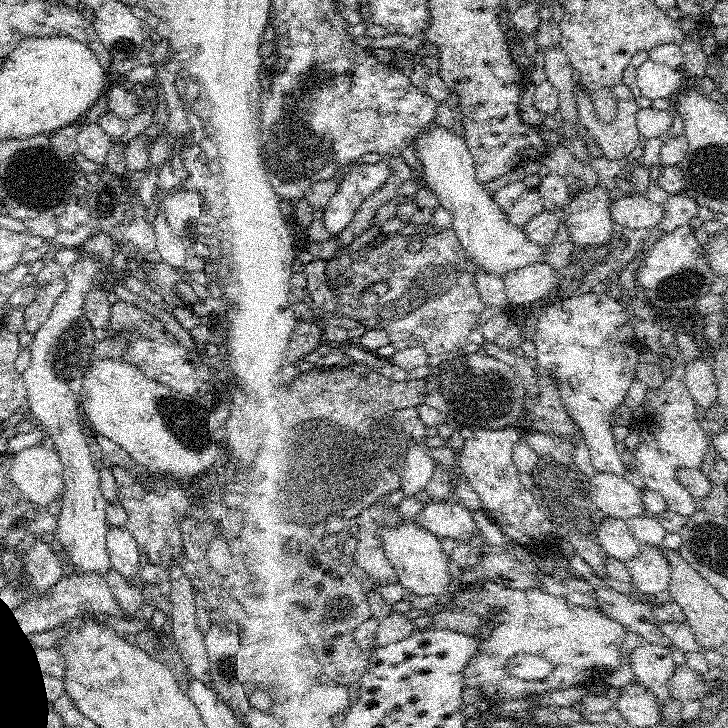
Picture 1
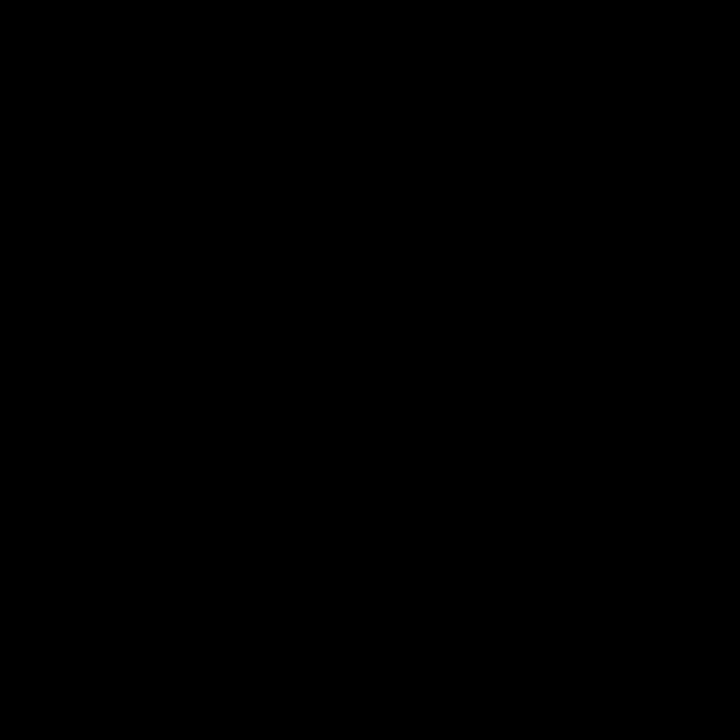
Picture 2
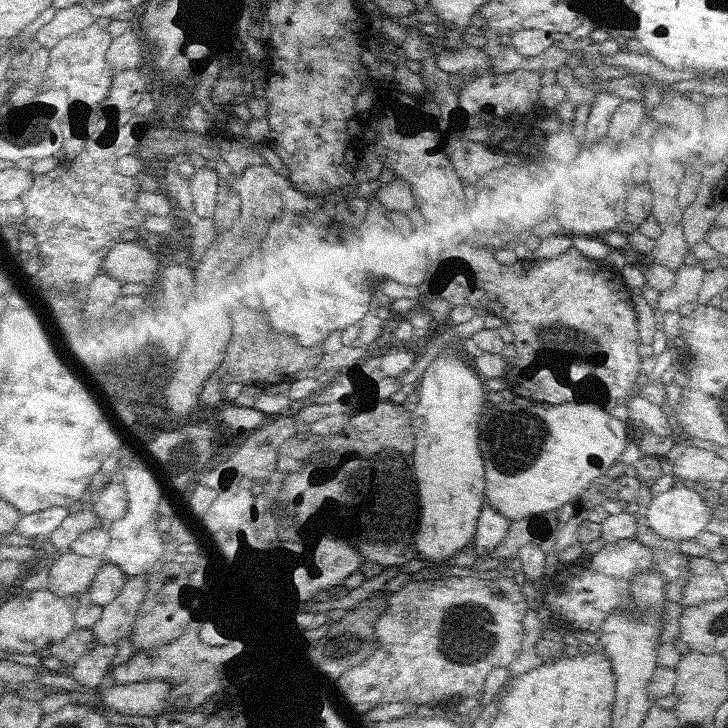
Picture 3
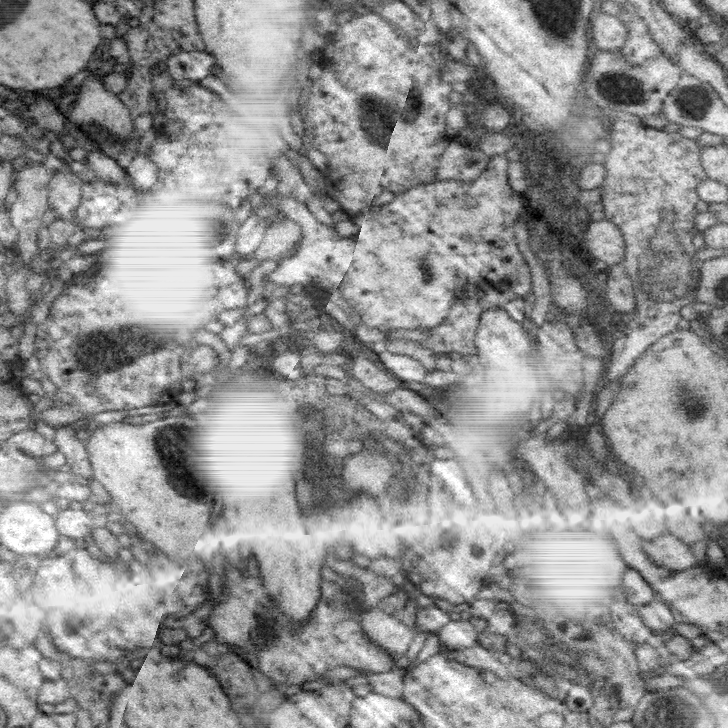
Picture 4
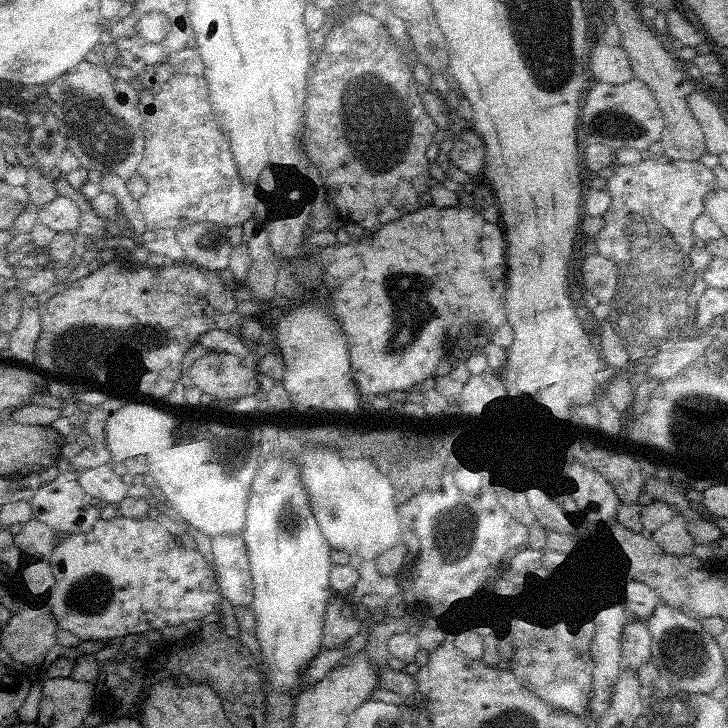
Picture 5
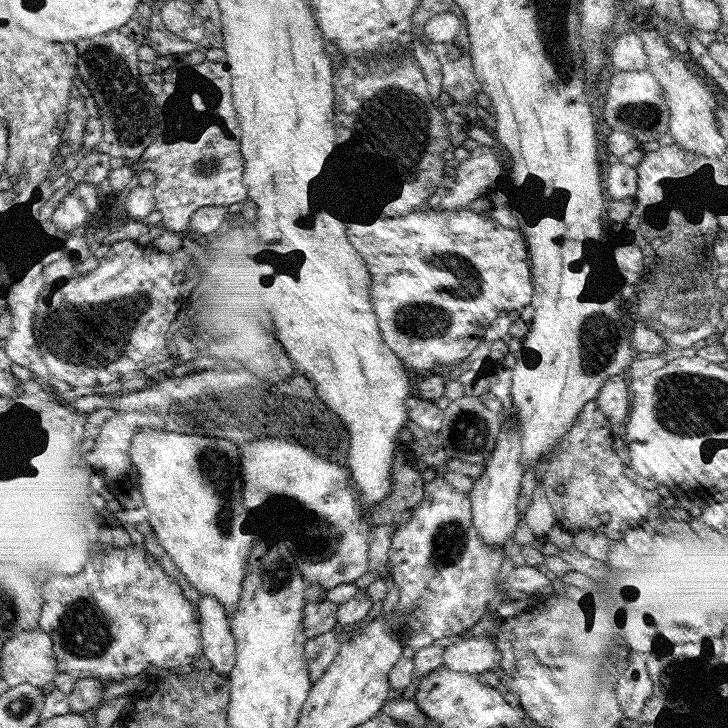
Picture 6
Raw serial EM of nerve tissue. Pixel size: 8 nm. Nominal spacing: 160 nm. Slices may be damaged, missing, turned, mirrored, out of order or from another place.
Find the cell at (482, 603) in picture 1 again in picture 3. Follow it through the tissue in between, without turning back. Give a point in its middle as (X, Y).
(196, 671)

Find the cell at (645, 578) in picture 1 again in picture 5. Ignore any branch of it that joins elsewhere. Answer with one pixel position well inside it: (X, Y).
(674, 536)

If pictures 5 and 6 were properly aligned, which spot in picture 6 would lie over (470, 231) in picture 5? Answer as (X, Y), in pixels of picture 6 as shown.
(502, 223)

